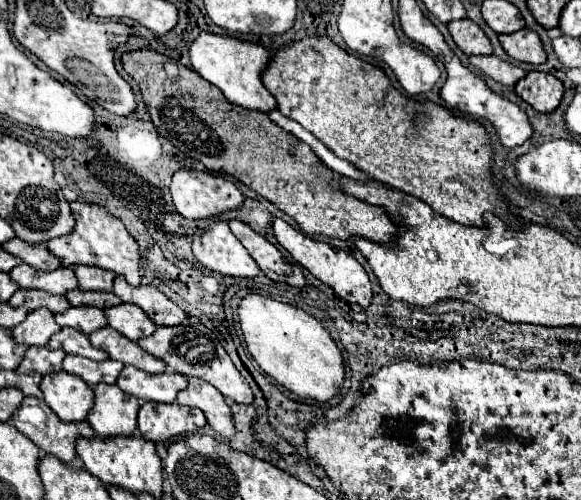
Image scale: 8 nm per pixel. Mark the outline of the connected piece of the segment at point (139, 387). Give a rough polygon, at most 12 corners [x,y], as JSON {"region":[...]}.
{"region":[[126,365],[116,385],[140,401],[174,403],[188,379]]}

